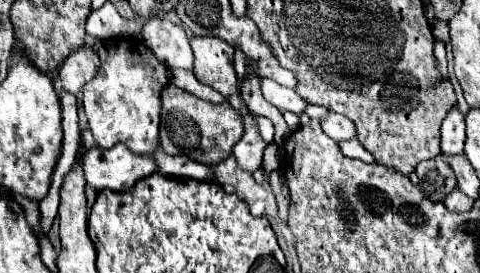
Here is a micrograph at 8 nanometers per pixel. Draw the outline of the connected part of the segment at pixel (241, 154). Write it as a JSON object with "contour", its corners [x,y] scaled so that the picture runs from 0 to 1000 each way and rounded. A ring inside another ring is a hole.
{"contour":[[[508,429],[508,487],[504,487],[504,509],[483,546],[496,604],[508,626],[529,634],[546,604],[546,560],[550,560],[550,546],[554,546],[554,524],[542,502],[542,480],[538,480],[533,443],[525,429]]]}

